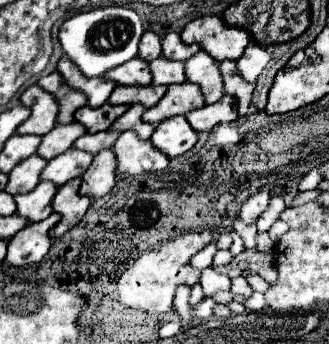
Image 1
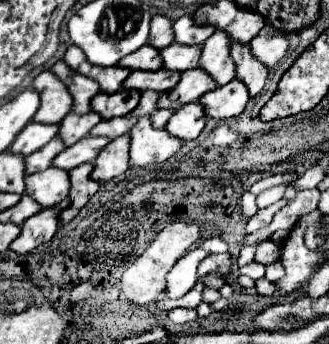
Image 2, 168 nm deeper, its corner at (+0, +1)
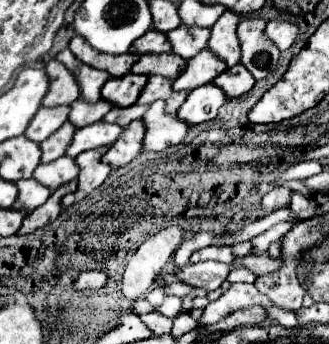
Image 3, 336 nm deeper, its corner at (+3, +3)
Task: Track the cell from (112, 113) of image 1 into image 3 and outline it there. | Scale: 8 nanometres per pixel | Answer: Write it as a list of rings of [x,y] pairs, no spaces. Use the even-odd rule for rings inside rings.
[[[127,73],[119,79],[109,79],[101,89],[101,99],[115,107],[129,107],[137,101],[141,89],[145,87],[147,77]]]

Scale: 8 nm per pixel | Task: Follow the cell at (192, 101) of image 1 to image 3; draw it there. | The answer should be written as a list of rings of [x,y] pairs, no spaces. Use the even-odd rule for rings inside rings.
[[[205,49],[197,57],[187,61],[185,71],[173,81],[173,91],[193,91],[201,85],[211,83],[213,77],[221,75],[223,71],[225,71],[225,63],[221,63],[219,57],[213,57],[213,53]]]

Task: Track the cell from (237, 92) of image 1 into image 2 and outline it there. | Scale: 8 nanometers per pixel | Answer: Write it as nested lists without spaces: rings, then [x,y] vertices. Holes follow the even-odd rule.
[[[232,43],[230,53],[236,63],[236,77],[246,83],[250,97],[256,97],[266,83],[270,67],[264,67],[264,63],[260,63],[252,55],[252,49],[248,43]]]

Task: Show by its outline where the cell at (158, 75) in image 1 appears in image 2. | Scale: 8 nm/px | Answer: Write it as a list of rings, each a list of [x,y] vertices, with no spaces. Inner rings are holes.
[[[174,41],[170,47],[160,51],[160,55],[164,59],[166,69],[182,73],[182,71],[198,67],[200,51],[202,51],[202,45],[182,45],[182,43]]]

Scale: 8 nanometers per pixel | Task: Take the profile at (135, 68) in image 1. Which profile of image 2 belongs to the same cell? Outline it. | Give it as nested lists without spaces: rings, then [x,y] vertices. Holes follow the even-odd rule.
[[[144,45],[140,47],[140,51],[134,51],[132,55],[126,55],[124,59],[120,59],[118,63],[120,67],[128,67],[128,69],[144,69],[144,71],[156,71],[162,67],[162,59],[160,59],[160,51],[156,51],[156,47],[152,45]]]

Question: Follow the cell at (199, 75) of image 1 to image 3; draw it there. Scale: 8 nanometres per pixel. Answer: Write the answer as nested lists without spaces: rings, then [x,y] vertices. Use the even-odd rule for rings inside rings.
[[[225,11],[219,17],[219,21],[211,27],[211,37],[207,43],[207,49],[213,51],[217,57],[221,57],[221,61],[225,61],[227,67],[237,65],[239,57],[241,57],[241,47],[235,37],[237,21],[239,21],[239,17],[235,13]]]

